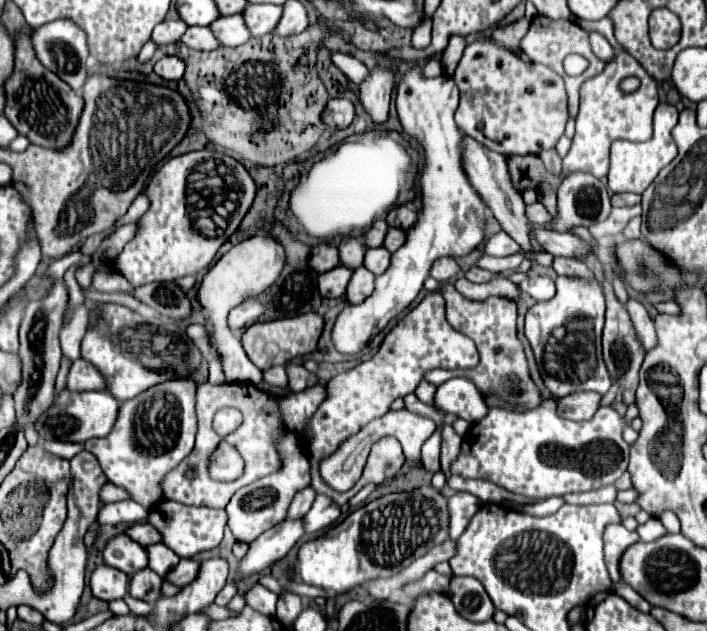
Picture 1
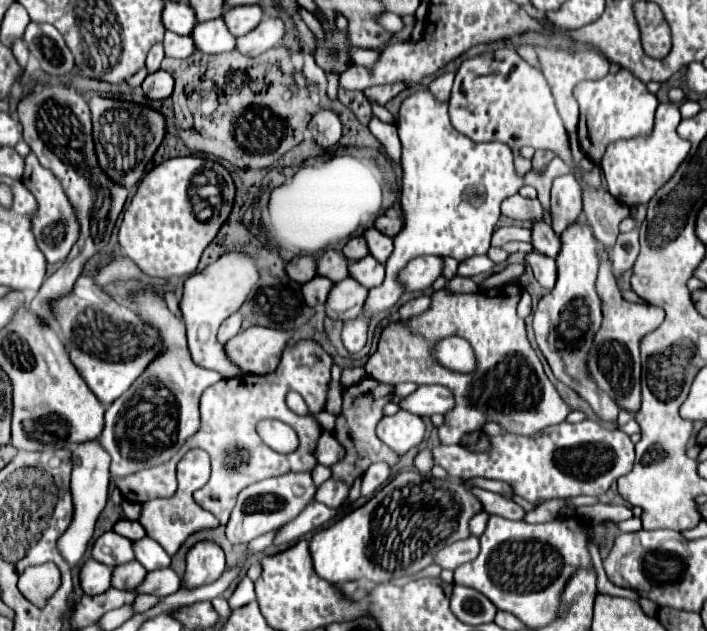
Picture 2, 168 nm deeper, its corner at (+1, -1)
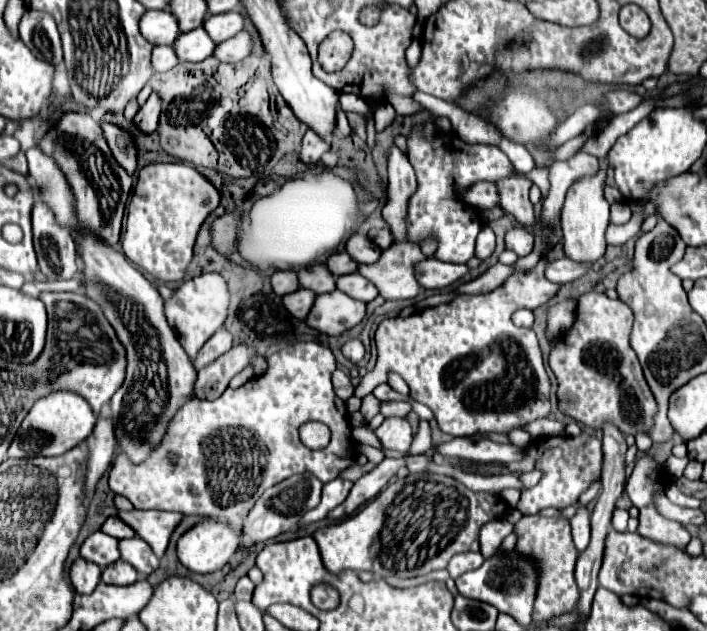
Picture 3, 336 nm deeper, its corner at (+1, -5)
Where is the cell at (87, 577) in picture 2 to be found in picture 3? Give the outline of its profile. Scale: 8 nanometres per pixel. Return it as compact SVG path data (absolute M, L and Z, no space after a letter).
M77 559L73 565L71 565L71 583L75 587L77 593L93 593L93 589L101 583L101 567L91 563L91 561L85 561L85 559Z

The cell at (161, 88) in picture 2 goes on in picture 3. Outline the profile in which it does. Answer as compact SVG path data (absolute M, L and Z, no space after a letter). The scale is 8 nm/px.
M151 93L149 99L145 101L145 105L137 111L135 123L141 131L153 133L159 125L159 115L161 115L161 97L157 93Z

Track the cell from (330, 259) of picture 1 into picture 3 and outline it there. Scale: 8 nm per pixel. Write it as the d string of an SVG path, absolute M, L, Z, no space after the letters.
M277 271L277 273L273 273L273 277L271 277L271 285L273 285L273 291L275 291L277 295L293 293L293 291L299 289L297 273L295 273L295 271Z

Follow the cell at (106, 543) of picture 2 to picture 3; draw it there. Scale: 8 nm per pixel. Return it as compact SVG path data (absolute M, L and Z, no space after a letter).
M97 531L97 533L89 535L85 539L85 543L81 545L81 557L91 563L97 563L101 569L105 569L107 565L121 559L117 545L119 545L119 541L115 537L109 537L109 535Z

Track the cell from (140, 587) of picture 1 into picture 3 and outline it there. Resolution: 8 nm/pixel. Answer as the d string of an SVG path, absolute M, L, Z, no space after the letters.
M115 561L115 565L109 565L103 569L101 581L109 583L109 585L131 585L139 579L139 573L133 569L133 565L125 563L125 561Z

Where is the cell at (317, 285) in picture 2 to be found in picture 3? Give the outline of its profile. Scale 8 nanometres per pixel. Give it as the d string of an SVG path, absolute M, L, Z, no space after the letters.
M299 289L295 293L285 295L283 303L291 315L295 315L297 319L305 319L309 315L309 311L313 309L315 297L317 297L317 293L309 291L309 289Z

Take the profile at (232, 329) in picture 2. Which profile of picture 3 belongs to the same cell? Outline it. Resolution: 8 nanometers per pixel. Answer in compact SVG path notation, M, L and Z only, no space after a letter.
M219 329L205 345L203 349L197 353L197 359L193 361L195 369L201 369L205 365L209 365L211 361L215 361L217 357L221 357L225 351L229 351L233 347L233 335L227 329Z

